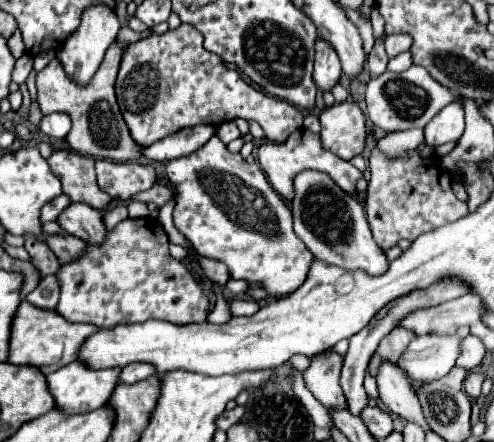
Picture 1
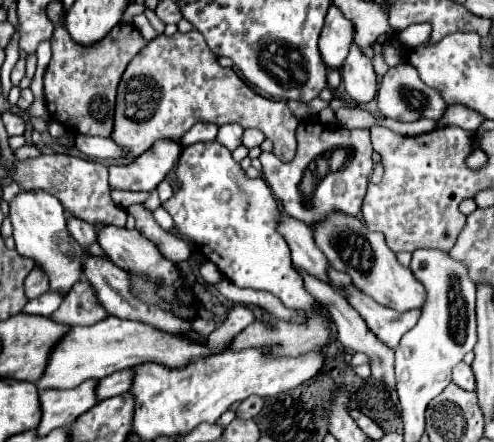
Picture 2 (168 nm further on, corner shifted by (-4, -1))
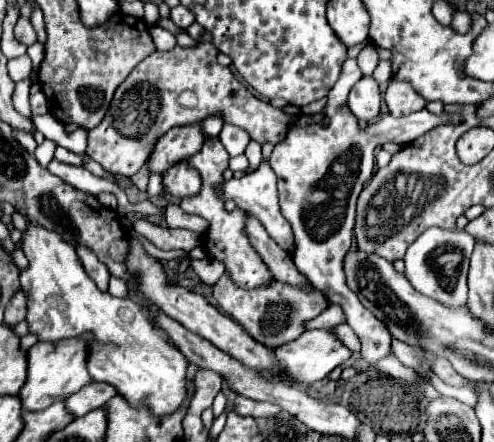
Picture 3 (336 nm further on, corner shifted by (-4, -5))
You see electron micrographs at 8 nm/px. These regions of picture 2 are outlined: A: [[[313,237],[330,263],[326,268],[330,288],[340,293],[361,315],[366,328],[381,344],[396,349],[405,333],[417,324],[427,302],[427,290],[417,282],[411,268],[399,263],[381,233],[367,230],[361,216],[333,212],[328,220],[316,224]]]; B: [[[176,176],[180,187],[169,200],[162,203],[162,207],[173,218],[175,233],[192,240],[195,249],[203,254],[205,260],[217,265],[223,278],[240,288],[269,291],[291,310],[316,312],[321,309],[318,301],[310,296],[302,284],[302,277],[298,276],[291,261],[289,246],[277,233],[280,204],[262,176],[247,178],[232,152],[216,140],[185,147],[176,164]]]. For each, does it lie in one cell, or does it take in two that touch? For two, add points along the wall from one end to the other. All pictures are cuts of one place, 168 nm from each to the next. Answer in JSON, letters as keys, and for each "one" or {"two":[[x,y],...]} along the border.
{"A":{"two":[[330,266],[344,272],[361,291],[379,304],[399,312],[420,311]]},"B":"one"}

